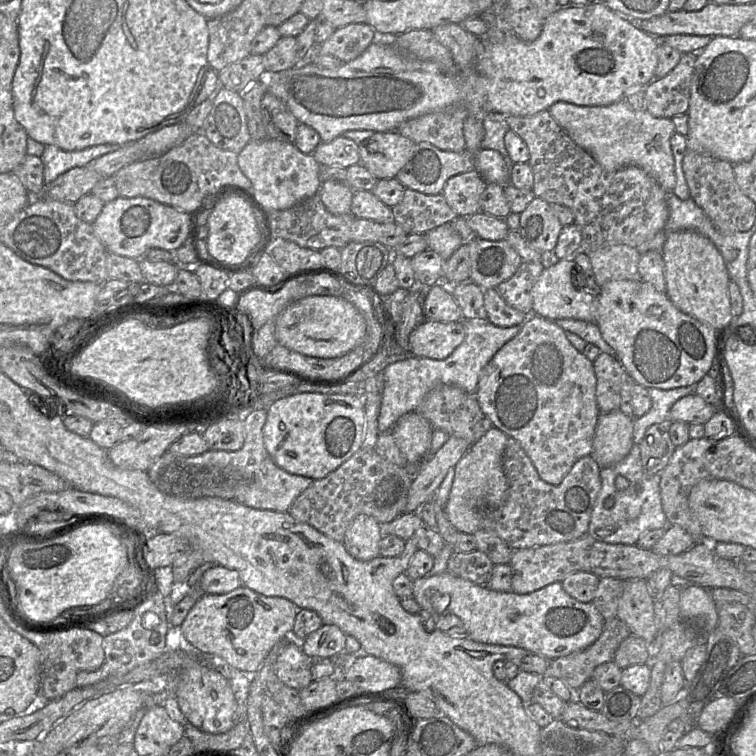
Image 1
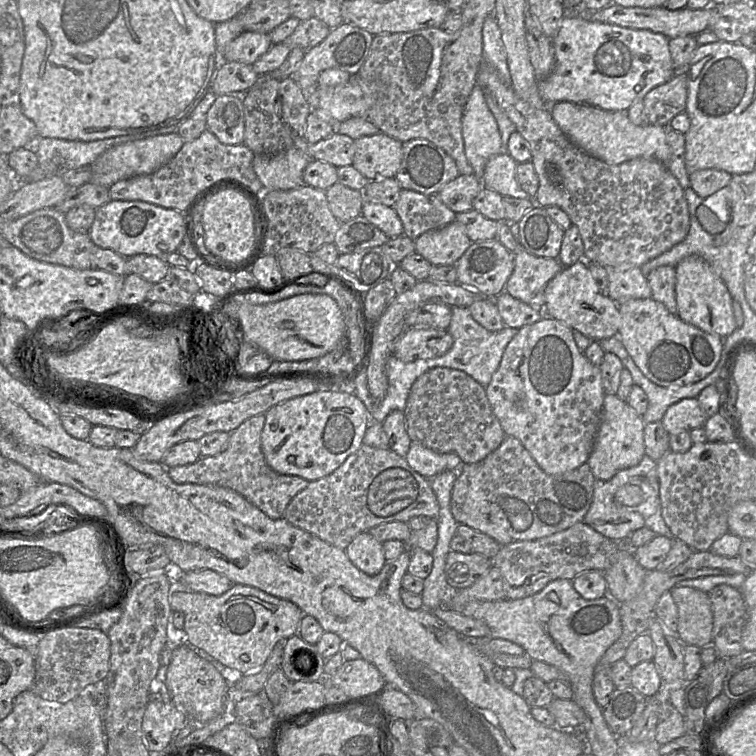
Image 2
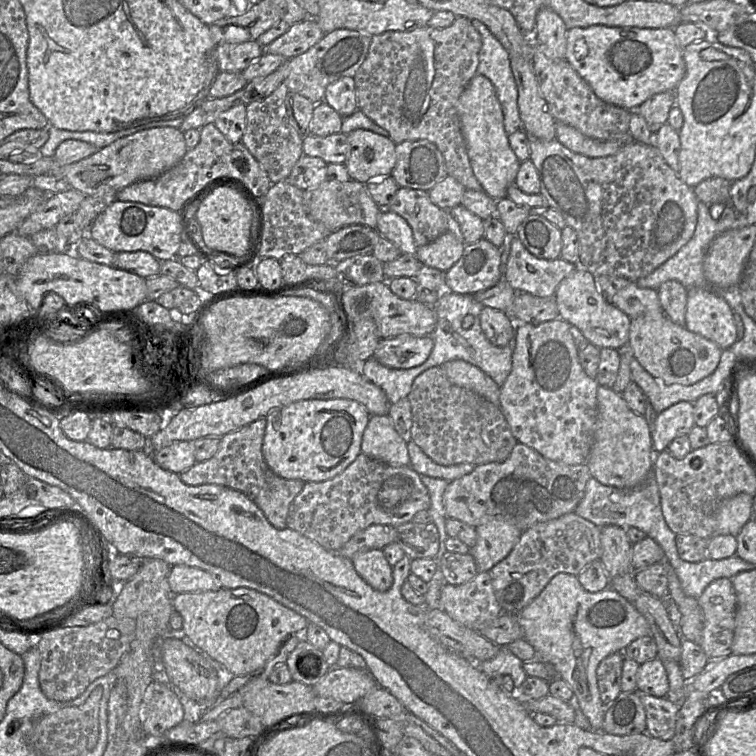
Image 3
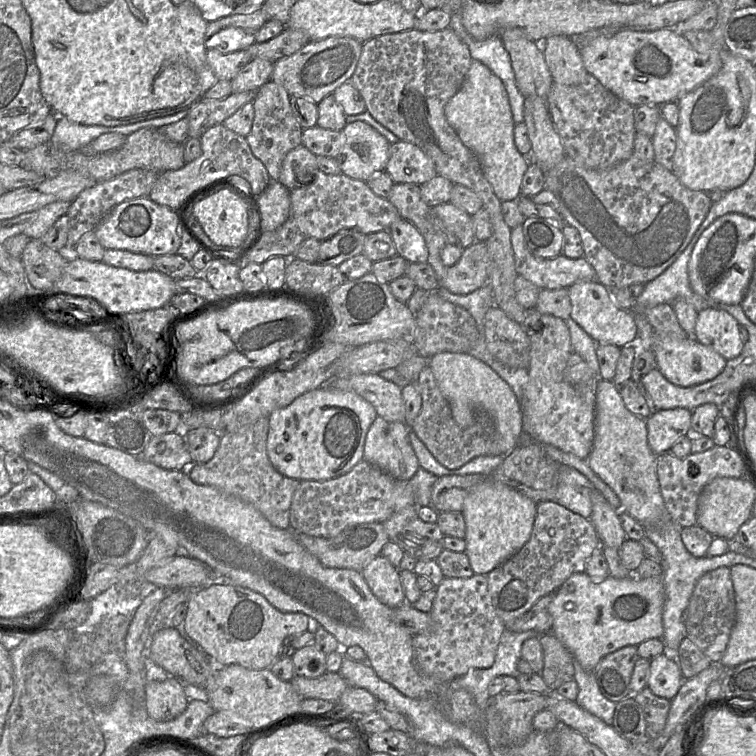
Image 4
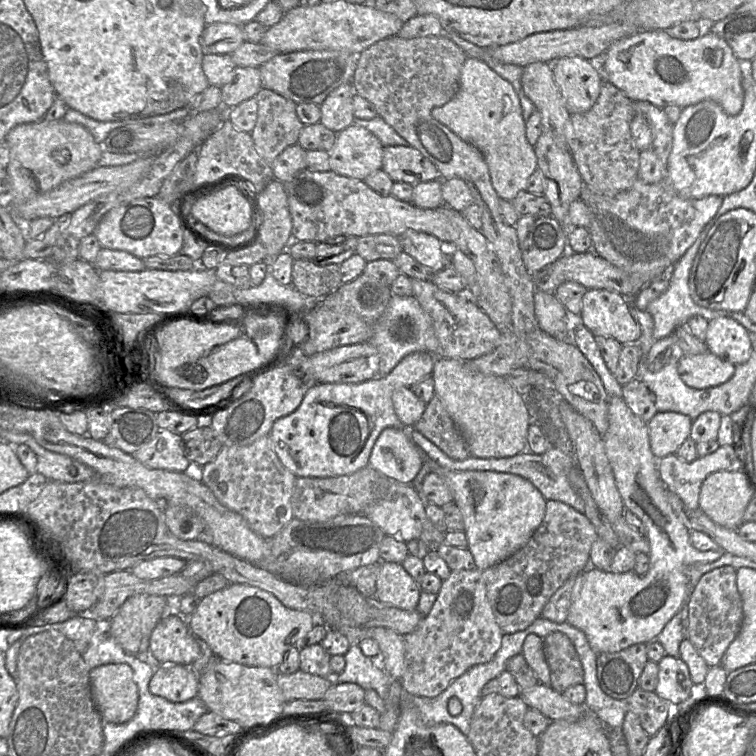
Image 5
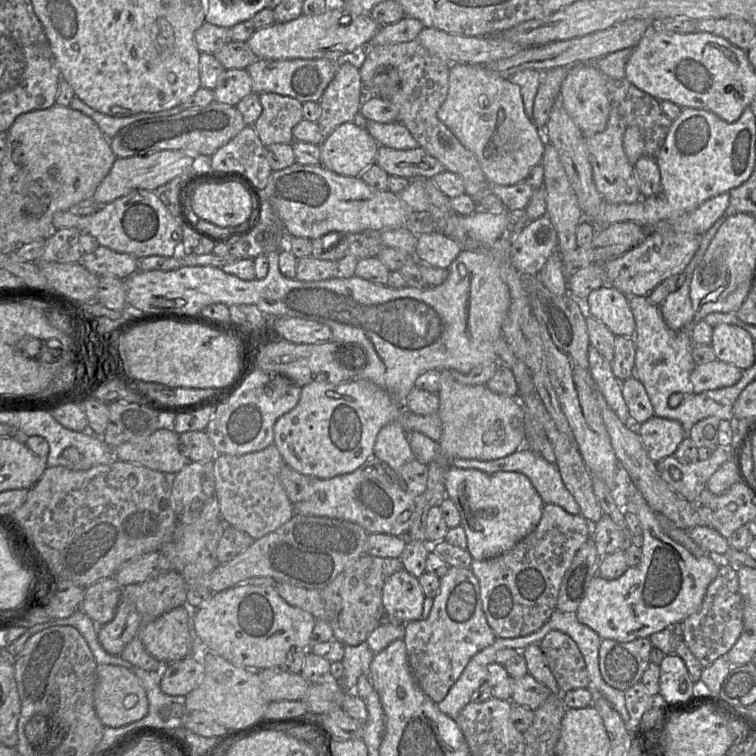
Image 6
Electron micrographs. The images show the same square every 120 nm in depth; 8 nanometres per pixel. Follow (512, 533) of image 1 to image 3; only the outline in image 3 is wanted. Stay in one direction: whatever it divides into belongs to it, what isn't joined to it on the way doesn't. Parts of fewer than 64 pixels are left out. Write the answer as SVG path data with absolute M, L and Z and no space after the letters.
M517 443L504 461L477 465L469 474L449 482L443 503L447 518L473 527L492 519L507 519L523 532L537 523L574 512L591 477L586 463L567 465L555 462Z

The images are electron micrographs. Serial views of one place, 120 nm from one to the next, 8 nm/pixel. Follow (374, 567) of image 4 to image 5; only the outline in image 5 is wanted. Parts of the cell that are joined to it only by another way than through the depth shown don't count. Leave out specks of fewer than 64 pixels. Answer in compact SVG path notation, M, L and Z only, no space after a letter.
M379 562L375 598L402 610L415 610L421 589L399 563Z

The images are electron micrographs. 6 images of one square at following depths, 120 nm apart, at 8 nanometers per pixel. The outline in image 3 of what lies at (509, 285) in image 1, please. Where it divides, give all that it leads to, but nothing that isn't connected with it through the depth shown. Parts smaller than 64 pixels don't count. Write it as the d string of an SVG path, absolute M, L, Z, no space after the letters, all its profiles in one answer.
M513 236L503 278L516 292L546 298L554 297L558 285L576 270L577 264L561 257L554 260L532 255L517 236Z

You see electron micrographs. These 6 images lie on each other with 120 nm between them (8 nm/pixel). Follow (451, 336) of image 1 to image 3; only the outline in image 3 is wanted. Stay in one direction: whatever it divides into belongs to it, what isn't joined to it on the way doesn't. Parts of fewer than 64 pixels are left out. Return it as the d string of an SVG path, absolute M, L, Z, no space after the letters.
M399 335L380 339L374 353L380 364L394 369L409 369L424 363L431 354L431 336Z

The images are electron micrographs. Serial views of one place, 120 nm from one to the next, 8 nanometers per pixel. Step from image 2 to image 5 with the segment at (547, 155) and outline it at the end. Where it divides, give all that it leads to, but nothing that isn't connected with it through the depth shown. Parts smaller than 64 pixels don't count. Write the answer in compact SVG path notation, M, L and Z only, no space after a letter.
M667 173L667 178L661 180L658 183L646 183L646 182L644 182L641 179L638 178L638 179L635 180L635 182L632 184L632 186L630 188L628 188L624 191L621 191L617 194L600 194L600 193L597 193L597 192L594 192L594 191L589 191L584 186L584 190L582 192L582 195L581 195L580 199L583 200L587 204L587 206L590 208L591 213L592 213L592 220L591 220L591 223L588 227L588 231L590 233L591 241L592 241L592 248L591 248L592 251L594 253L596 253L598 256L604 258L605 260L607 260L608 262L613 264L614 266L622 269L623 271L628 272L629 274L635 274L636 273L636 274L640 274L640 275L643 275L643 276L650 276L650 281L652 281L653 279L655 279L659 275L661 275L663 272L669 272L669 270L673 267L673 265L676 262L678 262L681 259L681 257L685 254L687 249L690 246L692 246L692 244L695 242L695 240L697 239L697 237L699 236L701 231L703 230L704 226L714 217L714 215L719 210L719 208L722 204L722 201L723 201L723 197L724 196L710 195L710 196L707 196L707 197L704 197L704 198L701 198L701 199L687 199L687 198L684 198L684 197L680 196L679 193L673 188L672 184L670 183L670 181L668 179L668 173Z

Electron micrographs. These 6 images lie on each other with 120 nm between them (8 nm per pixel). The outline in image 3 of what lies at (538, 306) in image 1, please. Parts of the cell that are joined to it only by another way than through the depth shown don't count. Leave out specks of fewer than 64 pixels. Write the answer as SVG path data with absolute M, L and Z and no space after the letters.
M577 267L558 285L554 299L559 318L577 327L589 344L599 349L627 348L631 318L605 300L598 288L596 277L591 272Z

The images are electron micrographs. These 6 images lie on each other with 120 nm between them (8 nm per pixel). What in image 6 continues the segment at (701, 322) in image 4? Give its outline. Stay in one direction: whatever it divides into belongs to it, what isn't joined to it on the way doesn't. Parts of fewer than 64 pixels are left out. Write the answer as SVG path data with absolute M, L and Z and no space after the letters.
M721 323L713 327L710 346L716 360L732 364L741 370L750 368L755 361L755 343L751 335L734 324Z

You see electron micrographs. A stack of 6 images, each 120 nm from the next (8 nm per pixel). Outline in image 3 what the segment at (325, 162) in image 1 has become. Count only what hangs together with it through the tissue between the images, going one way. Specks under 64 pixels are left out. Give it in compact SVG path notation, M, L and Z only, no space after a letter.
M342 132L326 137L310 134L303 138L302 148L304 155L319 157L327 164L344 164L350 150L350 144L347 134Z

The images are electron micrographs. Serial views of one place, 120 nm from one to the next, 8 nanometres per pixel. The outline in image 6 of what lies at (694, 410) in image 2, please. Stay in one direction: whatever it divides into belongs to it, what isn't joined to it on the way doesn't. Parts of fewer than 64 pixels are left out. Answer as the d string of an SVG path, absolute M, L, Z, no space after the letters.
M655 415L640 424L637 433L649 457L655 463L672 456L686 437L678 421Z

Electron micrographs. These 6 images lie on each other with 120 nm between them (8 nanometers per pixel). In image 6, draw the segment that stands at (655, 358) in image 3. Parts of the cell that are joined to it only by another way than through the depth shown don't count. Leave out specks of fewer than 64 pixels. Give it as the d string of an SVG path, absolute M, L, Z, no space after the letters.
M720 360L697 364L690 375L695 393L729 387L736 384L742 370Z

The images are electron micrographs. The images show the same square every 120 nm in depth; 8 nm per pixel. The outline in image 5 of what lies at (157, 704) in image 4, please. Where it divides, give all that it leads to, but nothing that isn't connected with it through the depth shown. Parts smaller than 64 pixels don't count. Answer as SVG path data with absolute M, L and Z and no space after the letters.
M160 665L149 682L149 690L170 702L186 702L198 694L199 675L184 665Z

